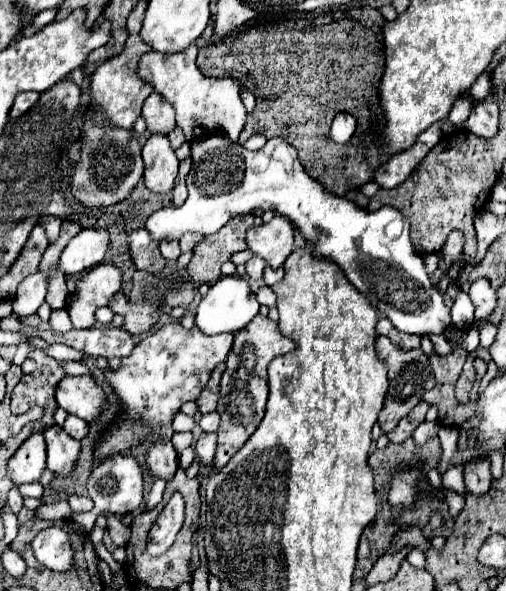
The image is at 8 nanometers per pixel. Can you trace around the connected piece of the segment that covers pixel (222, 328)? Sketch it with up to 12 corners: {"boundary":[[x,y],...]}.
{"boundary":[[223,276],[197,306],[207,336],[235,334],[257,316],[247,280]]}

